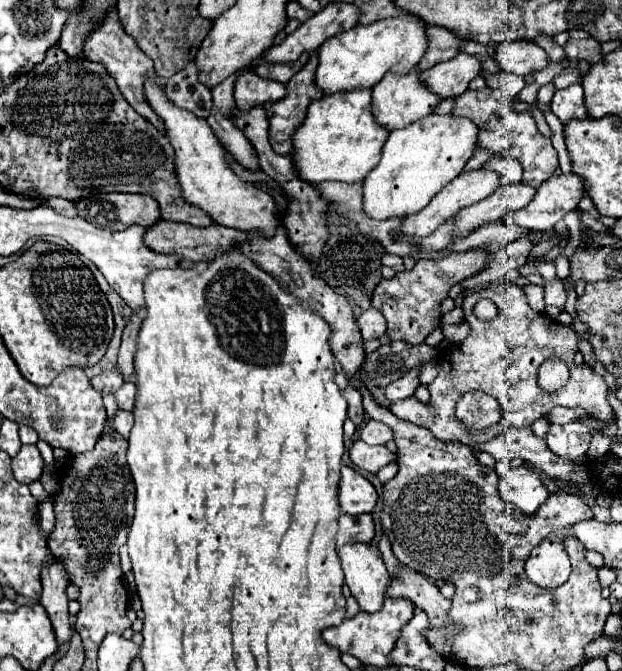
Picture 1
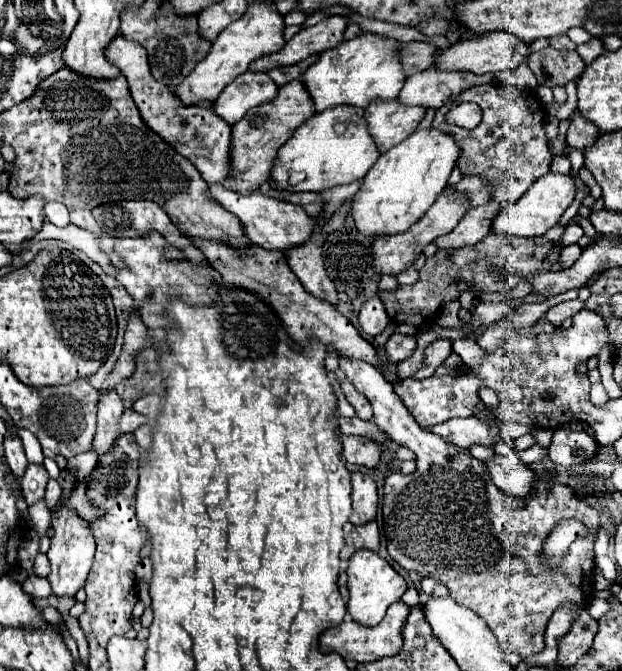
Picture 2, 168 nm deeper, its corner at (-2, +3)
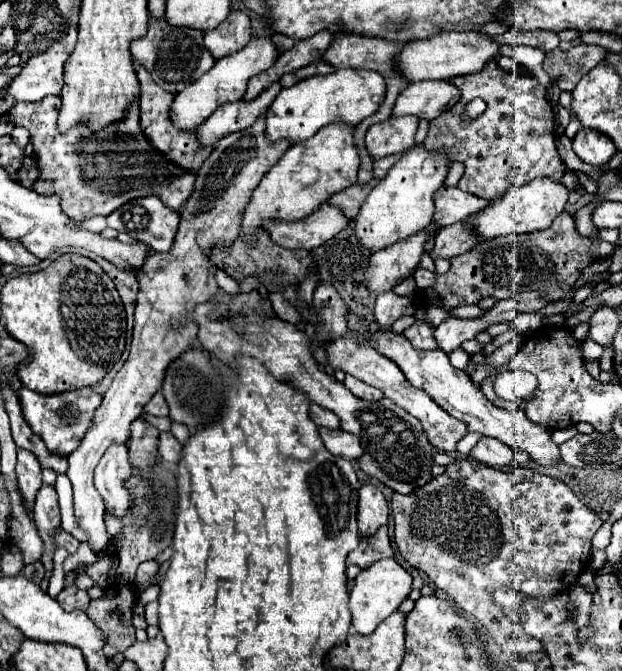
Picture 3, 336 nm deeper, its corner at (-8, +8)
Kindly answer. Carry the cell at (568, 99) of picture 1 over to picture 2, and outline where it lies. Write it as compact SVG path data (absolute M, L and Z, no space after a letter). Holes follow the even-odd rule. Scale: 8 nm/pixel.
M580 112L572 114L572 124L566 134L566 142L570 148L584 152L598 140L598 136L600 136L598 128L594 128L594 124L590 124L584 116L580 116Z

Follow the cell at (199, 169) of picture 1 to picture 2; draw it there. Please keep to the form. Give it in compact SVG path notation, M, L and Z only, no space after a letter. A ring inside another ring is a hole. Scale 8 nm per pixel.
M214 184L214 186L208 186L212 198L222 204L228 212L232 212L234 216L240 218L244 230L246 230L246 236L260 248L264 250L290 250L298 244L304 244L304 240L308 242L312 232L314 232L314 218L310 218L306 214L306 210L302 206L294 206L290 202L282 202L282 200L276 200L276 198L270 198L270 196L264 196L260 192L254 192L254 194L238 194L238 192L232 192L228 188L224 188L222 184Z

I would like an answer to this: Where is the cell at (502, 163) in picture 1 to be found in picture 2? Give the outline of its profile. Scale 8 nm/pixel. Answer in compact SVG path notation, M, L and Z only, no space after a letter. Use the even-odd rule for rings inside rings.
M466 176L458 184L448 186L454 192L464 192L470 206L482 206L490 202L490 186L478 176Z

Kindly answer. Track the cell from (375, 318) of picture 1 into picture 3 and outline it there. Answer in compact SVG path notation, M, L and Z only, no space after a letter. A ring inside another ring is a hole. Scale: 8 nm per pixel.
M394 291L380 293L374 305L374 319L382 329L390 329L396 319L402 315L414 315L416 303L410 297L400 297Z

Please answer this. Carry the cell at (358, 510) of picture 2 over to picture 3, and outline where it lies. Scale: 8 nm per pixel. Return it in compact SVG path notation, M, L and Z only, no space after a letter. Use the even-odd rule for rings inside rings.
M366 483L360 487L358 501L358 531L360 535L374 535L380 525L388 521L388 505L380 487Z

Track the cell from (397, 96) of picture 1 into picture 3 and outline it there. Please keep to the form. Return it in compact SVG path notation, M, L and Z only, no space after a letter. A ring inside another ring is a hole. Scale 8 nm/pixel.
M414 115L408 117L388 117L388 121L380 121L366 131L366 149L374 159L396 155L408 151L414 145L414 135L418 129L418 121Z

